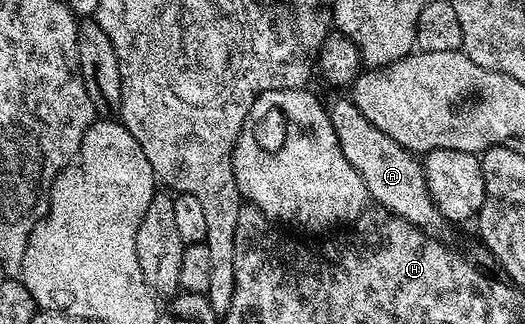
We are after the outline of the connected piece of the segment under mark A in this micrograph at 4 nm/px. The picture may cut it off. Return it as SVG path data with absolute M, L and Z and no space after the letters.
M354 101L330 103L329 113L331 122L335 125L337 138L341 144L341 150L345 152L345 158L349 164L363 178L367 186L367 193L375 198L380 207L404 218L411 219L416 224L428 224L437 218L435 205L427 194L427 185L423 180L421 162L412 151L406 150L401 144L397 144L392 138L383 134L371 121L355 106Z

